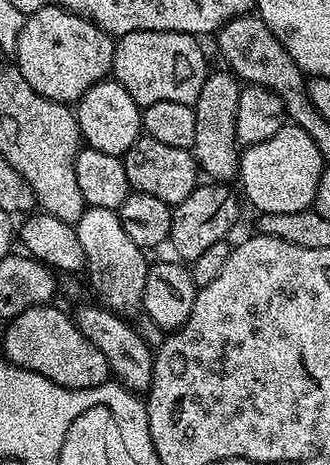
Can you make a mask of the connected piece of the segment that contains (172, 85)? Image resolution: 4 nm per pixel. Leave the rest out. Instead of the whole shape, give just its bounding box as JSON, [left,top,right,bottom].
[111,30,210,110]

